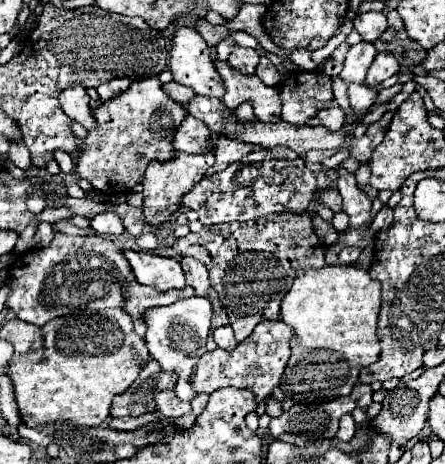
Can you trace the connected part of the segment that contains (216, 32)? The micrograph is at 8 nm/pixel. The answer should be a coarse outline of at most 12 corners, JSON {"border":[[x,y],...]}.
{"border":[[194,18],[196,32],[208,46],[216,46],[228,36],[226,26],[212,26],[202,18]]}

